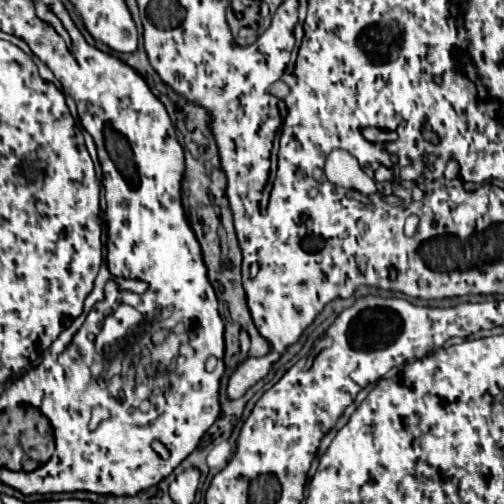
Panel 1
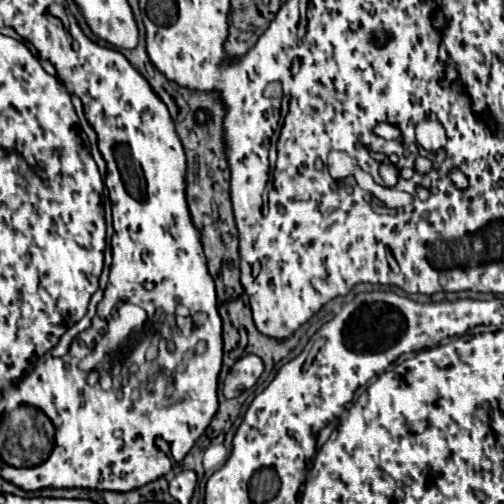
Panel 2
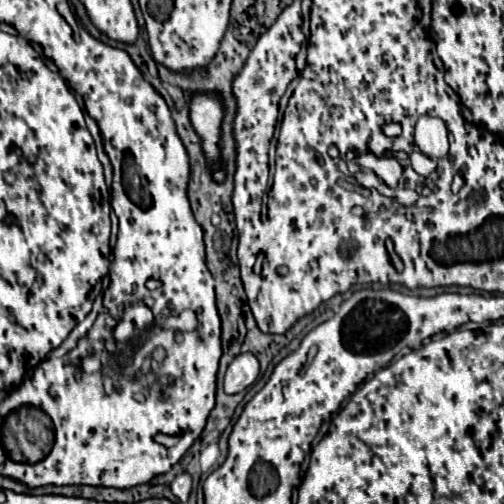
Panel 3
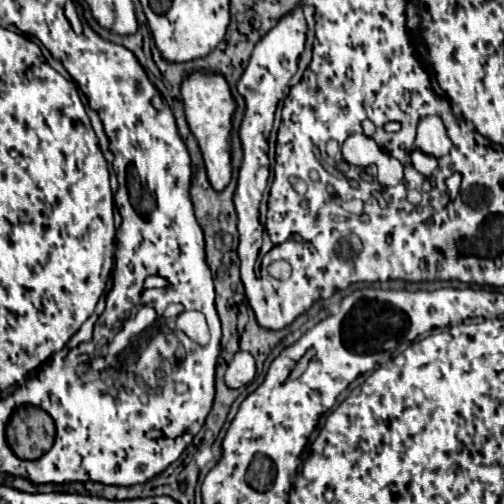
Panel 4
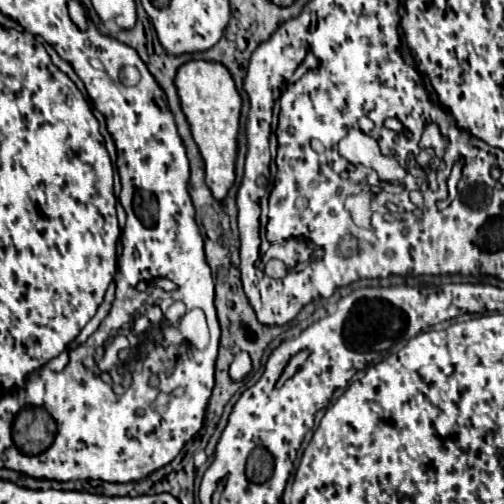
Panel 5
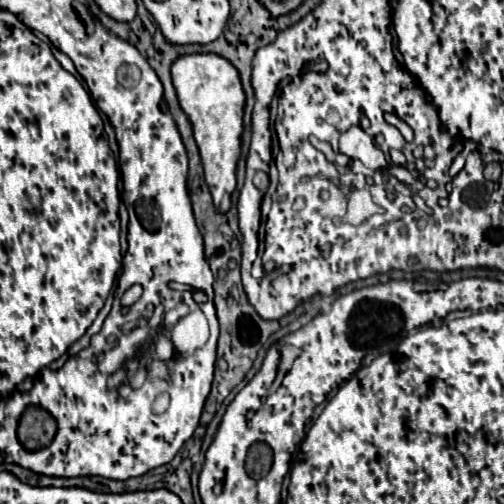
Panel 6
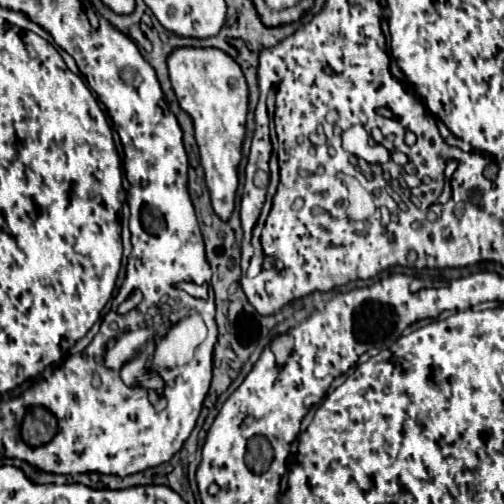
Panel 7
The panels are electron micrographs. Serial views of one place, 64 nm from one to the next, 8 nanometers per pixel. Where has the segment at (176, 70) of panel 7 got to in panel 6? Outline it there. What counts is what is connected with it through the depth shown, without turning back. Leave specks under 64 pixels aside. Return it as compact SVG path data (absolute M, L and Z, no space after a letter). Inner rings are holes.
M186 54L172 64L172 82L182 110L192 122L194 140L204 164L204 178L220 212L228 212L230 194L236 188L236 162L240 158L240 136L244 116L244 92L240 76L228 60L212 54Z

